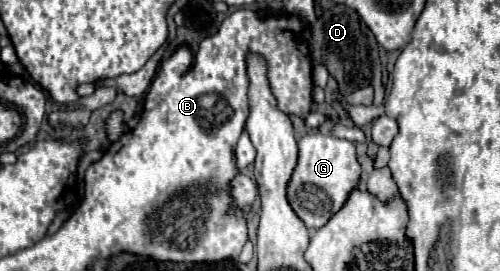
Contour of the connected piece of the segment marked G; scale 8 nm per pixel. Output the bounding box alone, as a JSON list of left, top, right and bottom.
[288,131,362,229]

